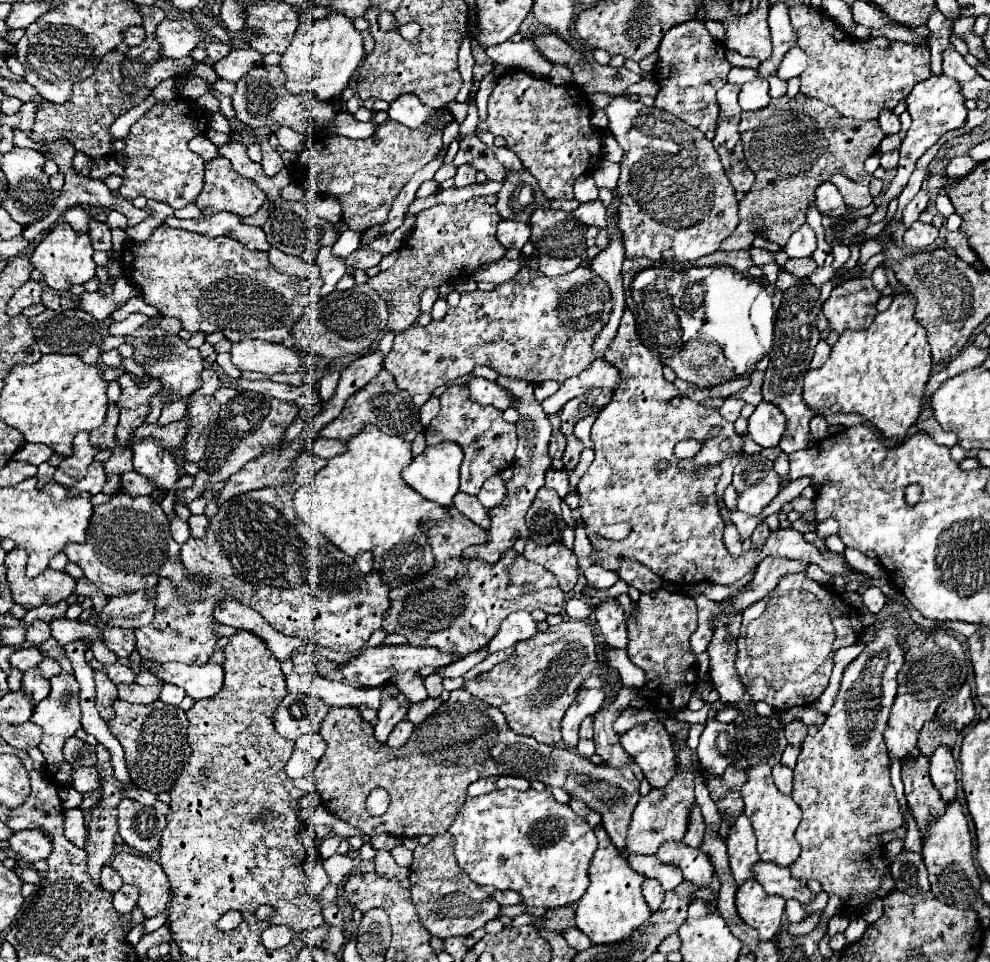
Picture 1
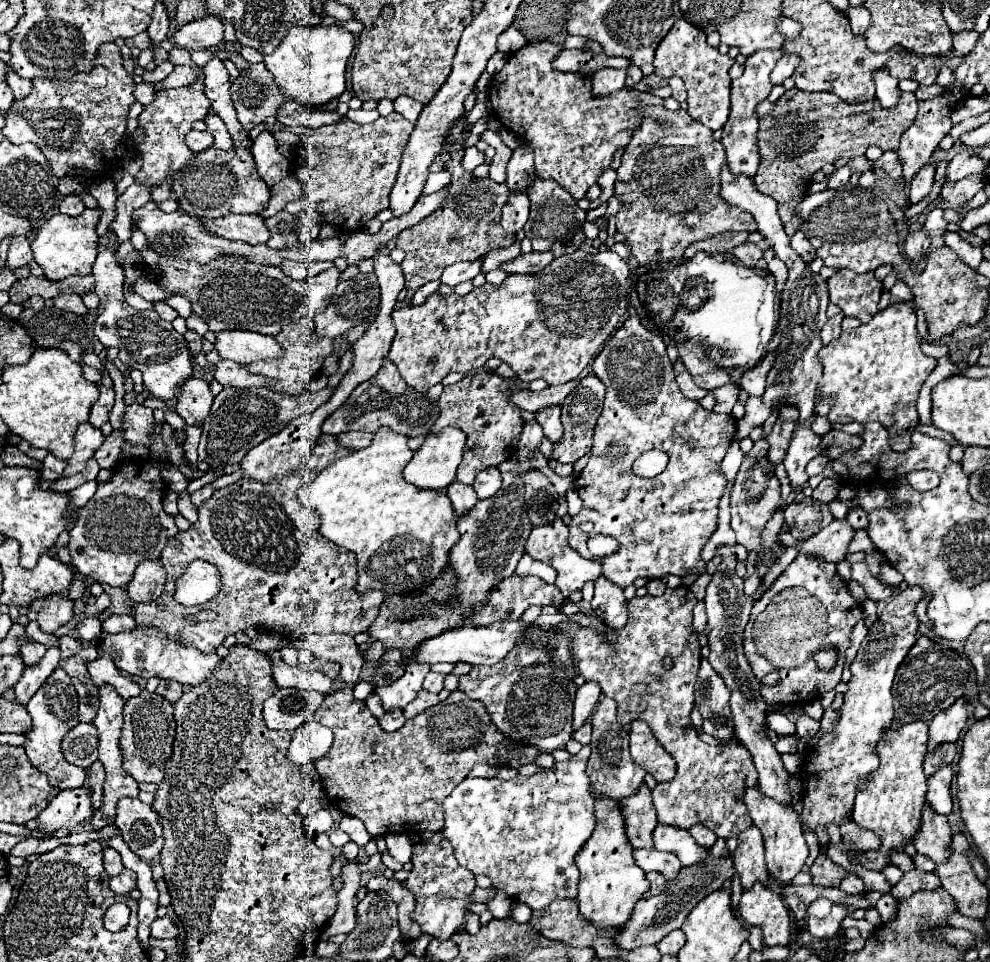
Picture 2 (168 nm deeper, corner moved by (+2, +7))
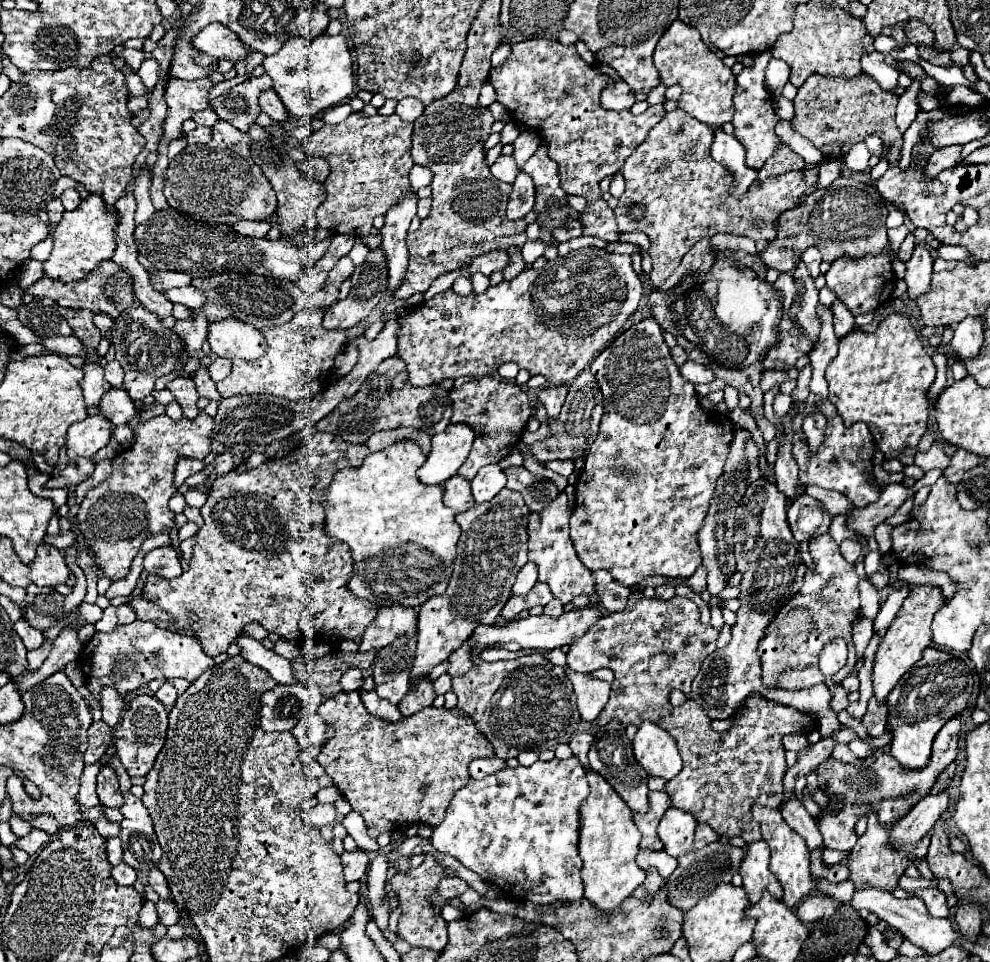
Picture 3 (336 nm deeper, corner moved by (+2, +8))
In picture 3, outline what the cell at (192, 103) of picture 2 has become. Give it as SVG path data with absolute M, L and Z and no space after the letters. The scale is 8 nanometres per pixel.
M204 77L198 81L182 81L170 79L166 87L166 103L168 103L168 117L164 121L164 135L168 139L176 139L182 135L182 123L192 117L194 111L208 107L208 93L214 83Z

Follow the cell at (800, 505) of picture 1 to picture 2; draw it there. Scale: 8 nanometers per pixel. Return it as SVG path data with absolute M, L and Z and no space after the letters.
M814 416L808 420L806 426L798 428L798 432L792 436L790 448L784 456L784 466L786 466L786 472L788 472L788 478L790 478L792 492L800 492L802 486L806 486L808 474L804 472L804 468L814 456L818 456L822 452L820 436L816 436L810 430L812 420L814 420Z

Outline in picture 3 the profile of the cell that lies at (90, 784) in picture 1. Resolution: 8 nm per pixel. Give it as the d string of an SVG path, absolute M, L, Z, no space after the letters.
M104 765L104 769L98 775L98 797L104 807L122 807L122 793L118 787L118 777L110 765Z

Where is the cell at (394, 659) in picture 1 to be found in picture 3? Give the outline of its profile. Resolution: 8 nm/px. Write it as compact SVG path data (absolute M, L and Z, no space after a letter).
M582 607L582 609L572 609L572 611L564 611L560 617L548 617L548 615L540 615L540 617L526 617L526 619L518 619L518 621L510 621L504 627L496 627L496 625L480 625L476 627L474 635L470 637L474 645L484 643L488 647L492 645L504 645L504 643L518 643L522 649L556 649L556 647L564 647L570 645L574 639L582 637L598 619L602 617L602 613L596 607Z

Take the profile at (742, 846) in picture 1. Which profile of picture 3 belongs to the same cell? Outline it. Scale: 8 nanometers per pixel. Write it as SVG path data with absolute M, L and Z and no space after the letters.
M766 841L750 843L746 849L746 857L740 865L740 875L744 877L744 889L748 893L750 903L758 903L764 891L768 891L774 899L782 899L782 885L768 869L770 847Z

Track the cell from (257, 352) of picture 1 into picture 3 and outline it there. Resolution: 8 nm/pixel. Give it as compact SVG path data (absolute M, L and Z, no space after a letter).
M240 319L210 323L208 343L212 353L226 359L258 359L266 349L262 333Z

